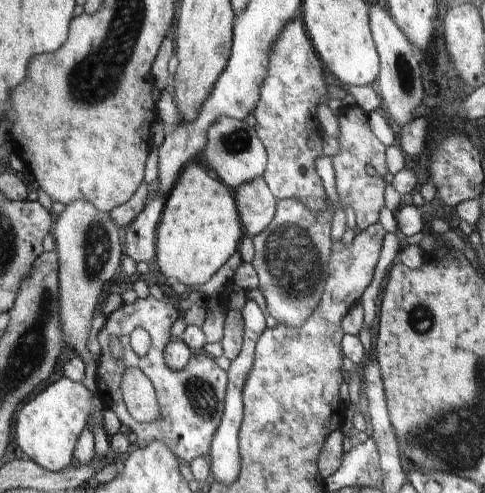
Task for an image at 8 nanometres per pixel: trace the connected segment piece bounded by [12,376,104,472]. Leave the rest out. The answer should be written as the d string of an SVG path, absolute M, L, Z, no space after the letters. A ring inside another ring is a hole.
M62 376L16 410L13 438L24 454L41 468L53 472L65 470L72 466L74 446L84 427L89 424L90 414L98 409L104 409L98 396L90 394L81 383Z

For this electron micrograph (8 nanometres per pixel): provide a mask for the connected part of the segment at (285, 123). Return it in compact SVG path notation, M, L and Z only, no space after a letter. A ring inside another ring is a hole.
M296 19L290 22L272 46L268 75L253 113L258 122L255 130L268 160L261 178L274 197L292 197L313 213L327 207L325 188L314 168L316 158L324 156L321 147L324 131L317 118L317 107L328 104L322 68L304 24Z

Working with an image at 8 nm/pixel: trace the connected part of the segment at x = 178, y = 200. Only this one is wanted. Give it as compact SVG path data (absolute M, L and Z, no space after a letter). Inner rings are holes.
M188 162L184 164L177 182L165 198L155 235L154 260L166 278L174 276L186 287L204 285L240 250L244 234L230 188L212 178L207 168Z

